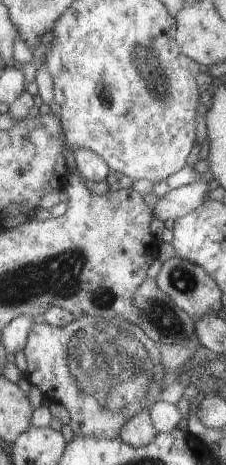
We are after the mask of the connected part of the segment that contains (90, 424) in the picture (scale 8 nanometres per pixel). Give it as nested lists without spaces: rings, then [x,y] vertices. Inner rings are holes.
[[[91,316],[74,318],[64,326],[50,326],[37,321],[30,327],[29,336],[23,348],[26,371],[22,374],[29,384],[42,392],[46,401],[63,406],[68,413],[68,426],[74,437],[94,437],[94,439],[116,439],[120,427],[134,417],[138,411],[150,408],[160,400],[162,379],[166,371],[162,366],[158,344],[154,344],[138,325],[110,317],[103,319]]]

